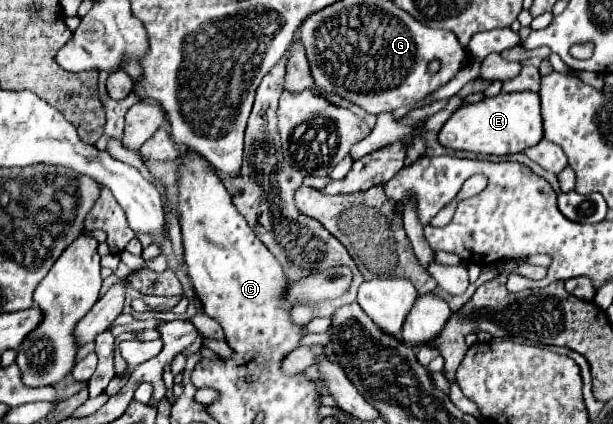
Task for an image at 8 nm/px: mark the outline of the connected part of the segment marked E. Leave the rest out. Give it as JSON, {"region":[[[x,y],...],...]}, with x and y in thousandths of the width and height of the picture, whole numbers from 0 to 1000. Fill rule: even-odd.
{"region":[[[840,217],[840,222],[811,222],[791,231],[778,245],[755,250],[739,264],[716,311],[719,344],[732,354],[765,354],[775,363],[804,363],[824,368],[853,358],[863,344],[873,344],[886,325],[886,292],[879,264],[879,222],[873,217]]]}

